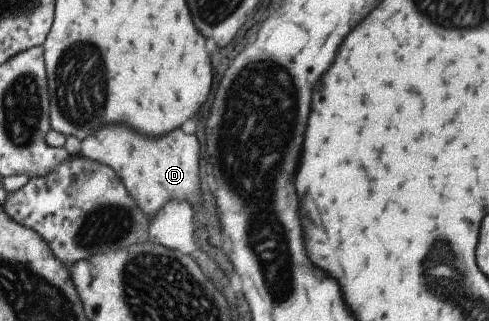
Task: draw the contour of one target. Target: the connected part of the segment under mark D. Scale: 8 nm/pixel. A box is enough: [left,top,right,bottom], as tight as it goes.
[79,126,200,221]

